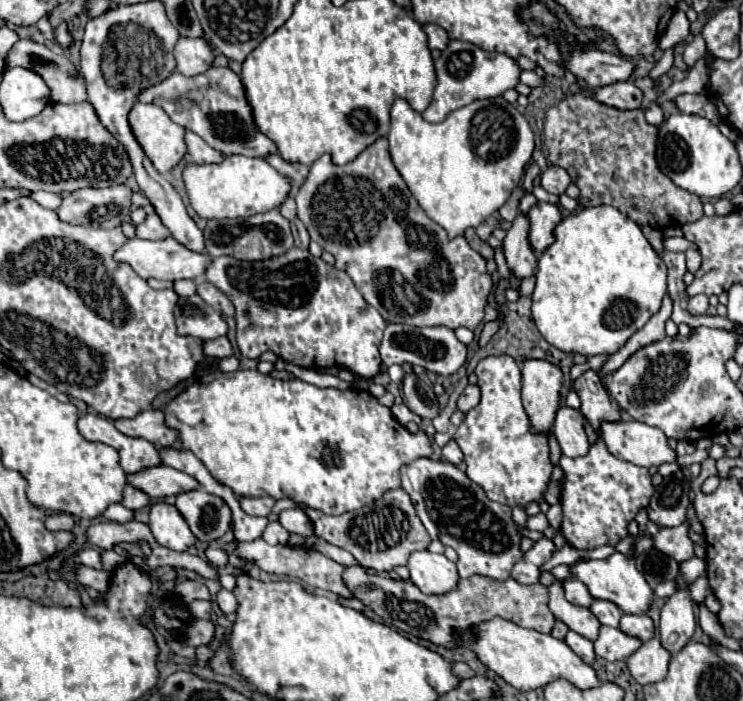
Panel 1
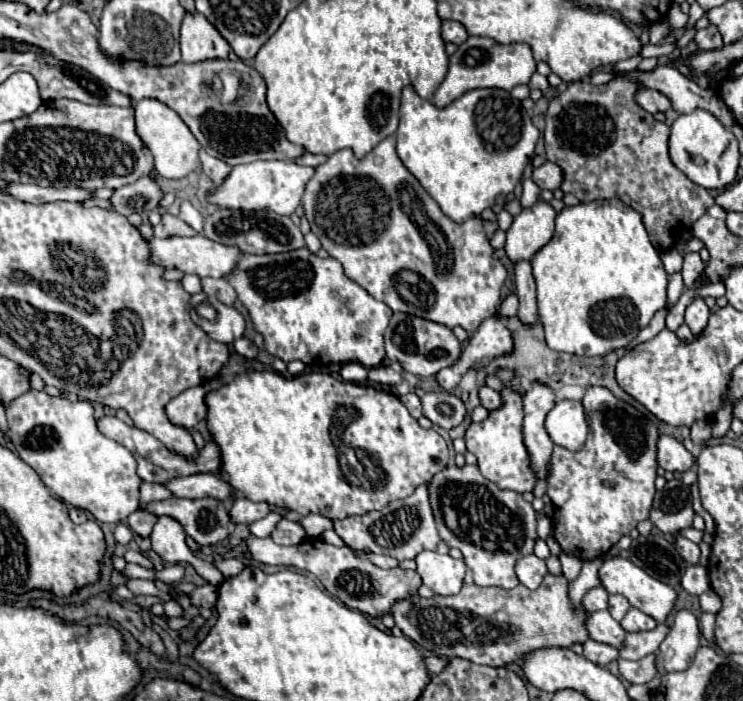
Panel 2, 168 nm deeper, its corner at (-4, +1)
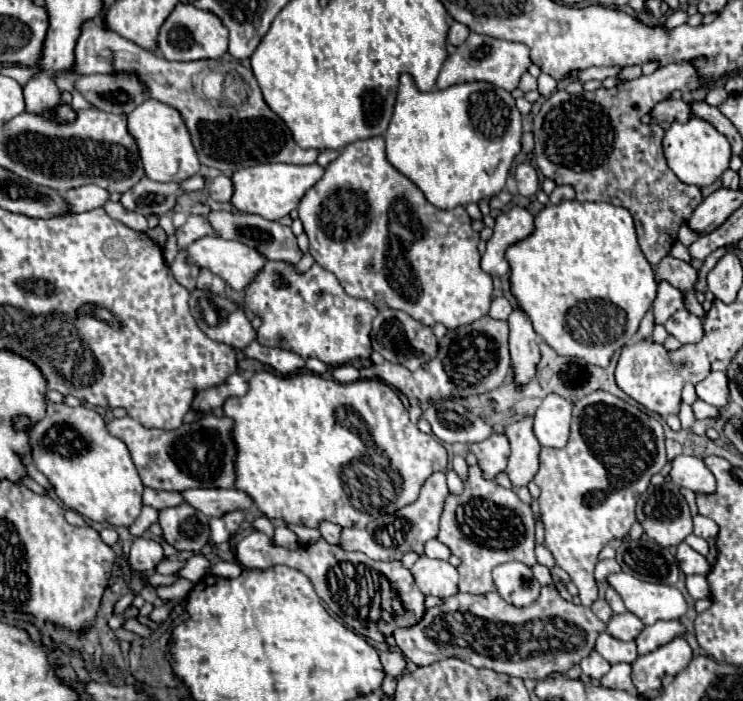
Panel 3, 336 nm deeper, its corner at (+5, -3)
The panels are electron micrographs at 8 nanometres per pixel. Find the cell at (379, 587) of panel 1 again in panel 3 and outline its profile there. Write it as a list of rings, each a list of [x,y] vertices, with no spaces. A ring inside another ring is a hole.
[[[543,586],[539,598],[525,608],[507,604],[497,592],[481,596],[457,592],[445,598],[443,604],[427,608],[417,624],[397,628],[393,636],[405,658],[417,666],[429,666],[453,656],[475,668],[487,668],[523,680],[541,680],[553,670],[567,672],[589,654],[601,630],[607,630],[607,626],[591,608],[567,602],[555,588]],[[561,620],[569,624],[569,644],[561,642]]]

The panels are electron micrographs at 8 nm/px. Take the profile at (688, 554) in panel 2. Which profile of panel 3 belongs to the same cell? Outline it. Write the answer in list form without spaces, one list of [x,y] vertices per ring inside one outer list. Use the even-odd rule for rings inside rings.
[[[681,542],[677,546],[677,560],[679,560],[681,570],[687,576],[691,576],[691,574],[707,574],[709,572],[707,560],[701,554],[697,554],[691,546],[687,546],[685,542]]]

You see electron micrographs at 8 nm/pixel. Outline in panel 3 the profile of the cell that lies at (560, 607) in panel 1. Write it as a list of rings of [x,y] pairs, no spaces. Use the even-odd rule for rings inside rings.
[[[601,632],[597,642],[595,642],[595,650],[609,662],[609,664],[617,664],[617,662],[635,662],[637,658],[637,650],[635,650],[635,642],[623,642],[613,638],[607,632]]]

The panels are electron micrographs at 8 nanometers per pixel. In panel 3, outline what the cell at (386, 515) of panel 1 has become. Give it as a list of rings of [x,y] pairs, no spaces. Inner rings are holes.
[[[435,472],[427,478],[427,482],[421,488],[419,498],[413,504],[407,504],[393,514],[383,514],[383,516],[371,520],[365,528],[343,528],[339,546],[343,550],[359,550],[359,552],[367,554],[369,558],[383,560],[383,562],[401,560],[401,556],[407,552],[415,552],[421,556],[425,542],[429,542],[437,536],[441,506],[443,506],[443,500],[447,494],[449,494],[449,490],[445,484],[445,472]]]

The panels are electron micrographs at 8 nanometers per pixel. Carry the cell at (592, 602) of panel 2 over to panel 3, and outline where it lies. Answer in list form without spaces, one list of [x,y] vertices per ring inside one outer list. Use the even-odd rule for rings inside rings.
[[[597,598],[593,604],[591,604],[591,610],[593,614],[601,620],[601,622],[607,622],[611,618],[611,610],[609,610],[609,604],[603,600],[603,598]]]

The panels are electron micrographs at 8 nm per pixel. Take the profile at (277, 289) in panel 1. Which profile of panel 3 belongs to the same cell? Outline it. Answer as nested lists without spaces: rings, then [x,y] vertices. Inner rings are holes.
[[[267,260],[253,282],[243,288],[243,300],[261,318],[257,342],[263,346],[289,350],[301,358],[319,358],[327,366],[371,358],[369,332],[377,308],[363,298],[345,294],[337,278],[319,264],[307,272],[297,272],[291,262]]]

